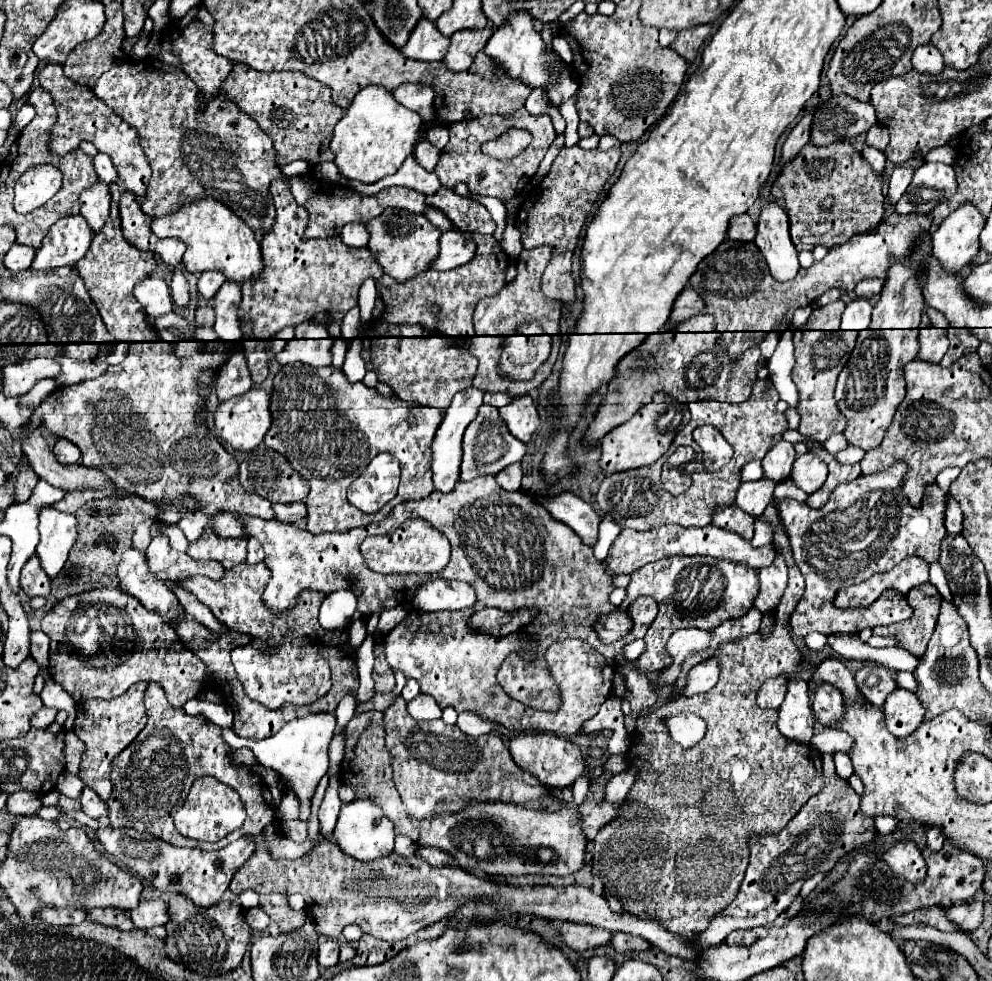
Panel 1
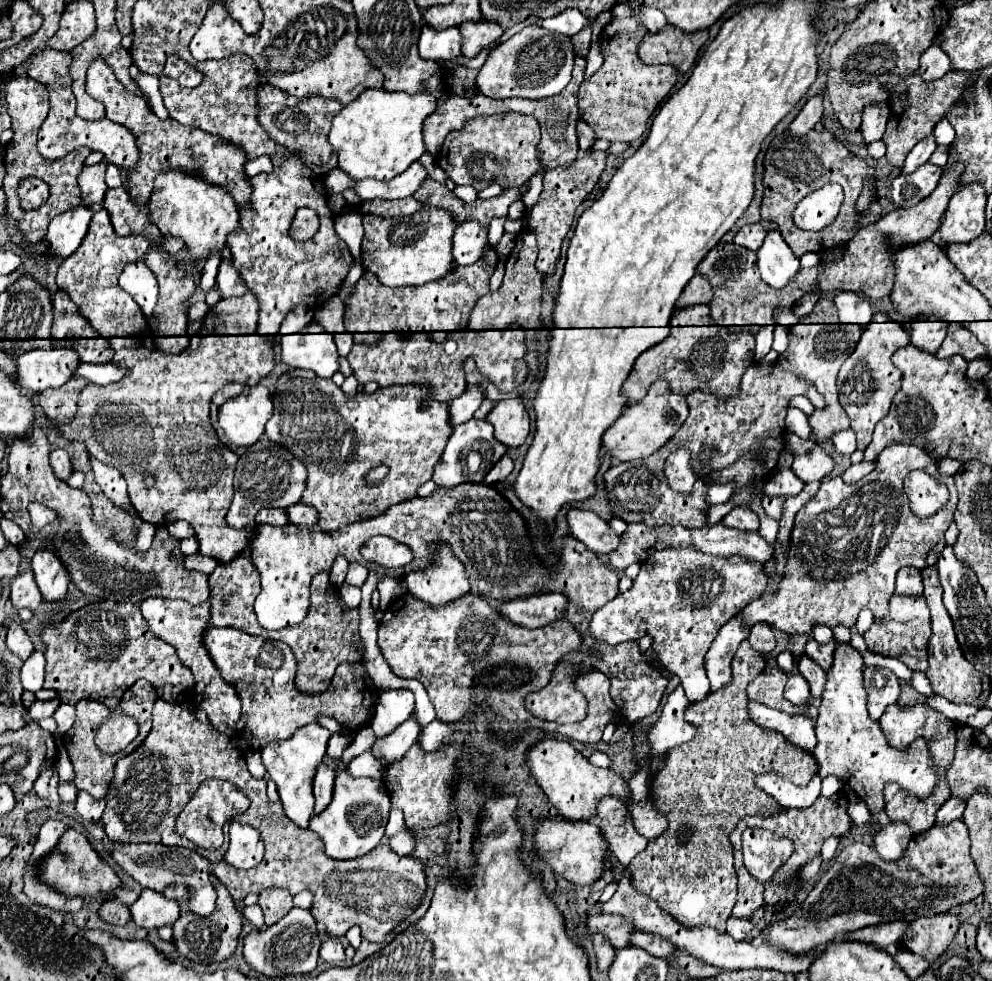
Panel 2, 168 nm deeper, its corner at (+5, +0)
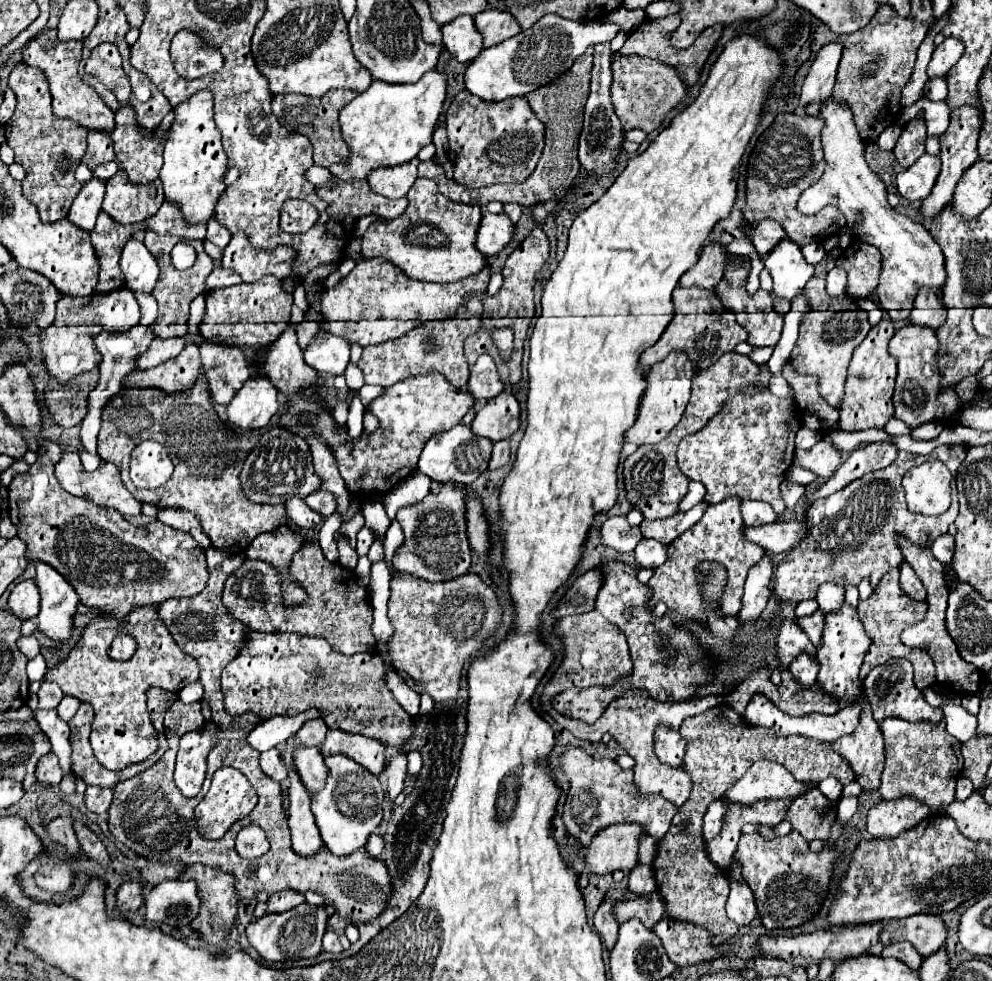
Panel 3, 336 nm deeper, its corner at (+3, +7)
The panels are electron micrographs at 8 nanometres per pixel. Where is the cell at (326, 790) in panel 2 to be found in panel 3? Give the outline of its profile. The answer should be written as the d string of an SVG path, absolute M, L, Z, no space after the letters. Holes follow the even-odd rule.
M296 747L294 749L294 767L302 785L308 793L316 793L326 783L326 765L318 747Z

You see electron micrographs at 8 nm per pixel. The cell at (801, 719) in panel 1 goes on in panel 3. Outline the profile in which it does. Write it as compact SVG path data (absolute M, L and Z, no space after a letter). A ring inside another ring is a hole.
M804 651L802 655L798 655L798 659L792 661L792 665L788 669L790 669L790 673L802 685L814 685L816 677L818 677L818 661L816 661L816 655Z

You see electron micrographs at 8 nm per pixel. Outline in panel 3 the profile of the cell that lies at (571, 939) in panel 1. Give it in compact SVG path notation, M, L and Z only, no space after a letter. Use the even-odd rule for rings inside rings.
M654 891L650 895L638 897L638 899L626 899L626 901L618 903L614 913L616 913L618 923L624 923L624 921L636 917L642 923L646 923L646 929L654 929L654 925L666 915L666 903L664 903L662 895L658 891Z

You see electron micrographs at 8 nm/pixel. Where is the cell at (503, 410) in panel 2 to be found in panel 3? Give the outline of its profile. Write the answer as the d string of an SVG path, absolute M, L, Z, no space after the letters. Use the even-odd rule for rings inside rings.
M502 391L498 397L488 399L476 413L470 429L474 435L502 441L510 439L520 427L520 403L516 401L514 393Z

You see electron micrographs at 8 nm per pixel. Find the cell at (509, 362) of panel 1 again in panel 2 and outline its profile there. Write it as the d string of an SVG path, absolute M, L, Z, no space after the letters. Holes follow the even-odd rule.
M460 330L454 332L454 340L446 336L442 343L434 342L426 334L382 334L380 342L368 346L368 344L354 344L348 362L354 370L354 376L360 384L366 384L374 380L378 386L394 386L394 384L428 384L428 392L432 400L440 400L448 404L452 398L464 394L466 380L462 364L468 357L479 358L475 360L477 369L483 375L483 368L491 368L497 359L497 370L490 370L487 377L502 392L510 392L524 384L524 380L530 374L528 362L526 362L526 334L524 330Z

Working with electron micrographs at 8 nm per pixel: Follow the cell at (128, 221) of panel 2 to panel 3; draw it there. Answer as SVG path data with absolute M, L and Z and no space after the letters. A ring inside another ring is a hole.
M118 171L106 181L106 197L102 209L118 223L142 223L152 217L164 201L162 183L152 181L146 185L130 183L126 171Z

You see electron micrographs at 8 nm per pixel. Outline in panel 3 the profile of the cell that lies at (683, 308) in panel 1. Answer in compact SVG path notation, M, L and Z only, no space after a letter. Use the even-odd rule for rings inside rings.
M710 243L700 251L698 263L680 279L680 287L714 289L722 279L726 265L726 249L720 243Z

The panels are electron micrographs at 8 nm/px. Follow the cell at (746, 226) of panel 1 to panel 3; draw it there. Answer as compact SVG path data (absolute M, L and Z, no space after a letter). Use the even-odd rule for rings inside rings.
M766 219L766 221L754 225L754 231L752 231L750 239L756 245L760 255L768 255L782 239L788 239L788 235L778 221Z

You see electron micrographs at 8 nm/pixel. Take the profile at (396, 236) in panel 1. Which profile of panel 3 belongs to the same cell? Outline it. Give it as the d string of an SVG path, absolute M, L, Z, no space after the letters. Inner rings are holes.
M416 179L408 193L406 211L388 223L372 223L362 235L362 257L382 257L420 281L460 281L488 265L488 257L474 247L480 219L480 207L450 201L436 189L434 181Z

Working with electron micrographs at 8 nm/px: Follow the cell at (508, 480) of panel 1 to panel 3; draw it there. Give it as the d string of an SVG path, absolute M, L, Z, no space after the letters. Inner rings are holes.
M498 441L498 443L494 443L492 459L490 459L488 469L498 469L498 467L506 465L508 459L510 459L510 447L508 447L508 441Z

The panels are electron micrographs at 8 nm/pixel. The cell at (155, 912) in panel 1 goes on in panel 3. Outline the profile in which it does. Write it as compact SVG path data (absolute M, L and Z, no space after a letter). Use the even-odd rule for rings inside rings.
M166 879L144 897L144 915L148 921L170 927L190 925L200 911L198 887L194 881Z

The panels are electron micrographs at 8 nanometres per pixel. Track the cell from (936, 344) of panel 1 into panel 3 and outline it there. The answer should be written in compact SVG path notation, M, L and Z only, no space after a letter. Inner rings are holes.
M940 307L940 309L912 309L910 313L910 321L916 323L916 325L924 325L924 327L930 327L930 329L936 329L944 323L946 319L946 309Z

